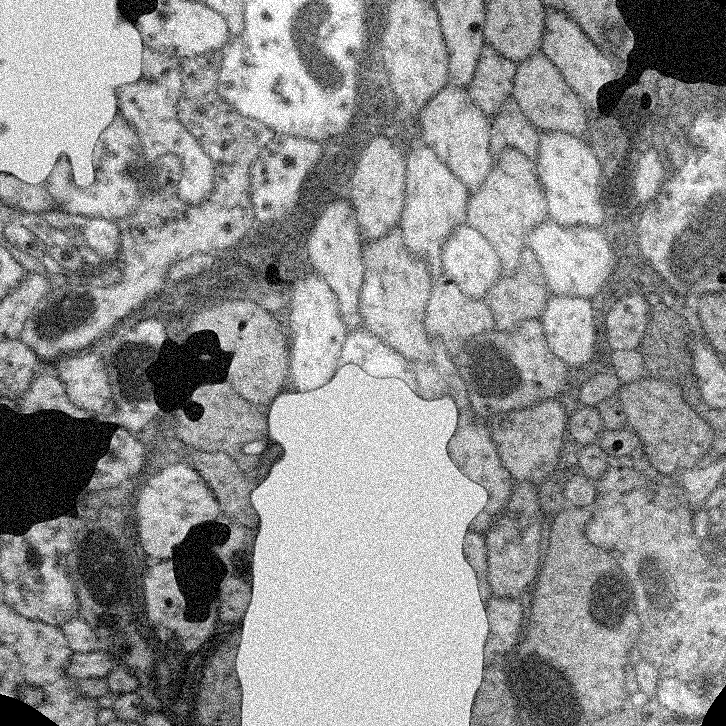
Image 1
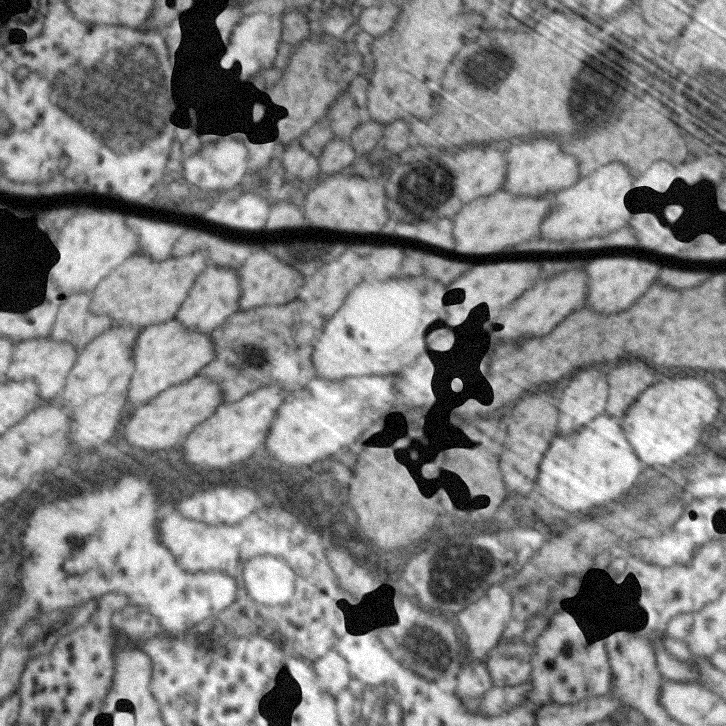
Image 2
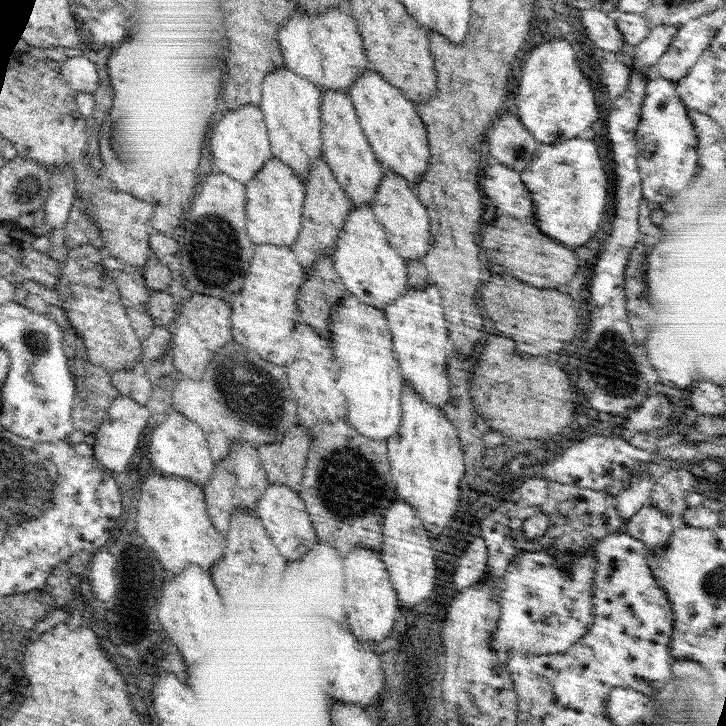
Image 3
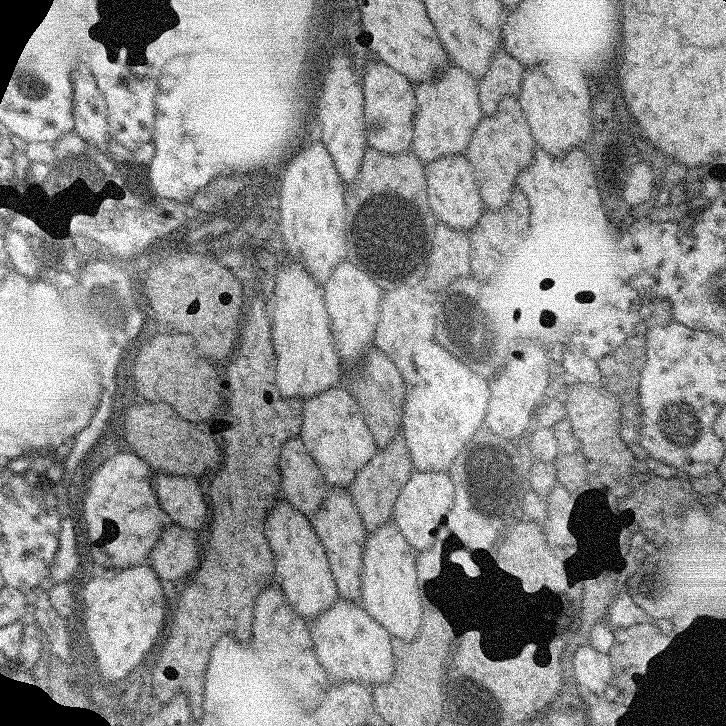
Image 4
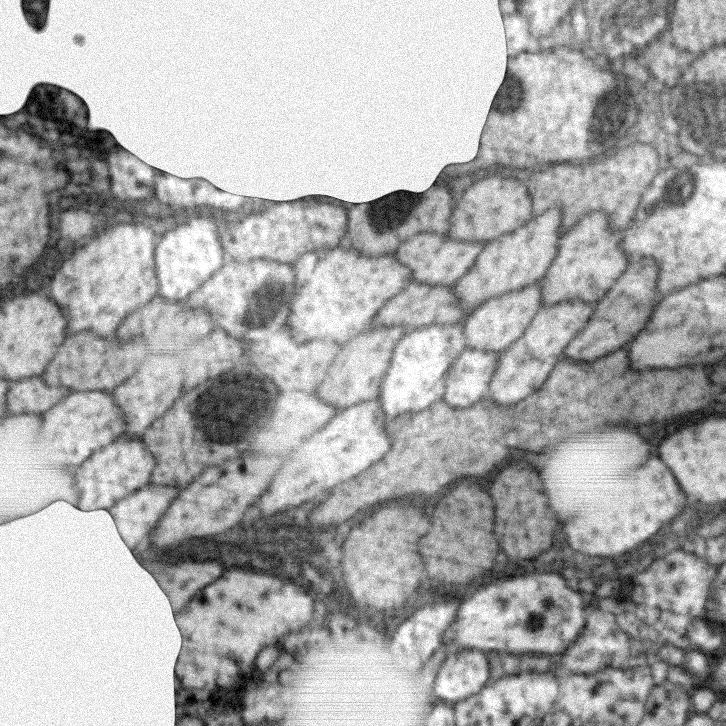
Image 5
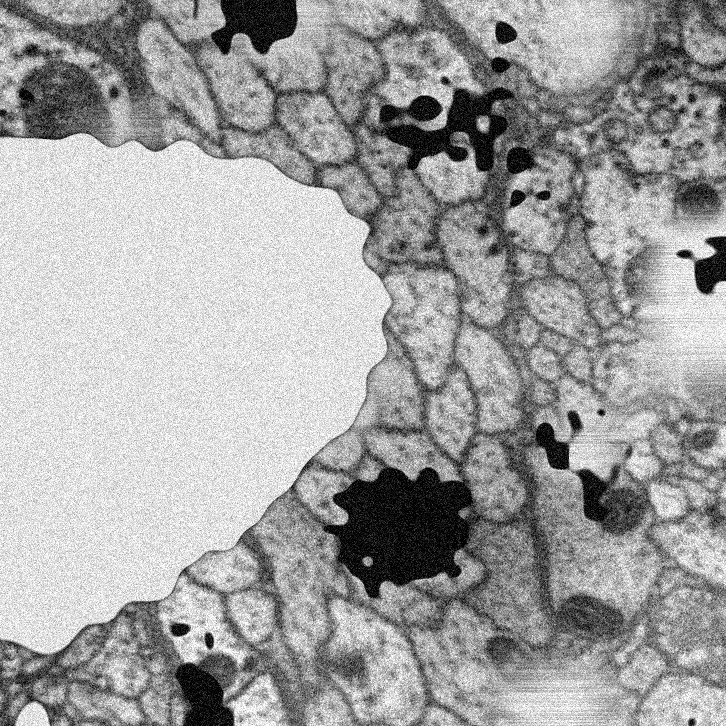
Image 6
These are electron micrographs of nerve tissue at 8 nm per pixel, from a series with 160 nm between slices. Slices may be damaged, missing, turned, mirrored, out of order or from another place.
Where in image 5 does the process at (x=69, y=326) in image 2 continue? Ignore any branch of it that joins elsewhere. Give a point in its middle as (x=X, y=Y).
(x=31, y=394)

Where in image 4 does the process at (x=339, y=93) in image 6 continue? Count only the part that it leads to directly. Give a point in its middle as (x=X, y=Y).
(x=501, y=147)

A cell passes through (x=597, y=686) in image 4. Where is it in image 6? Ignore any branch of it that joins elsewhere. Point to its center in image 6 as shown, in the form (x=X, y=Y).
(x=670, y=505)

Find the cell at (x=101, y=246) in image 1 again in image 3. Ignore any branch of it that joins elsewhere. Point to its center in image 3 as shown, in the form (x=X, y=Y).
(x=653, y=527)

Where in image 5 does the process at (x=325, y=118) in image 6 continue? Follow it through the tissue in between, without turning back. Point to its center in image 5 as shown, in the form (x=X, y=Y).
(x=158, y=384)

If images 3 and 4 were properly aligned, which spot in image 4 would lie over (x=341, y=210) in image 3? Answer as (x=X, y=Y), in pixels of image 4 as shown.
(x=363, y=517)

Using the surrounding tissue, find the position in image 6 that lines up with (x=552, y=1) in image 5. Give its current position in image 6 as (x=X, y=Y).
(x=721, y=559)

